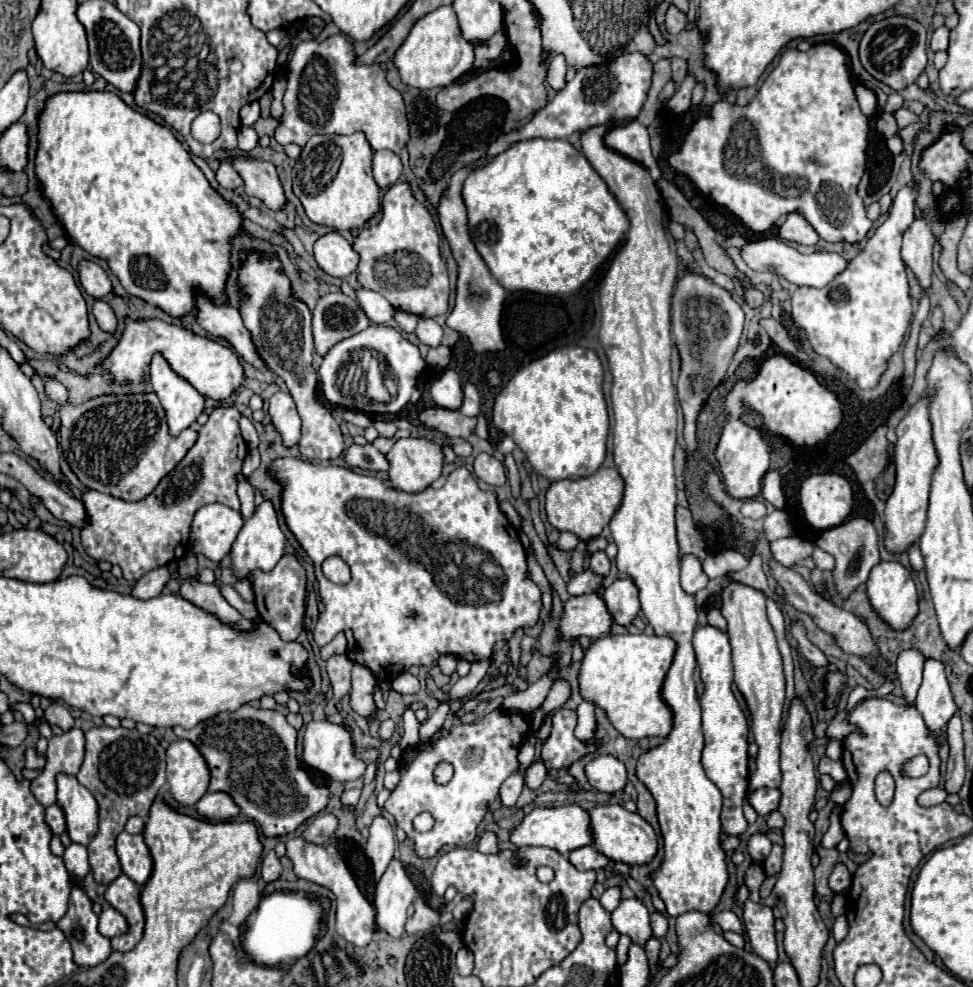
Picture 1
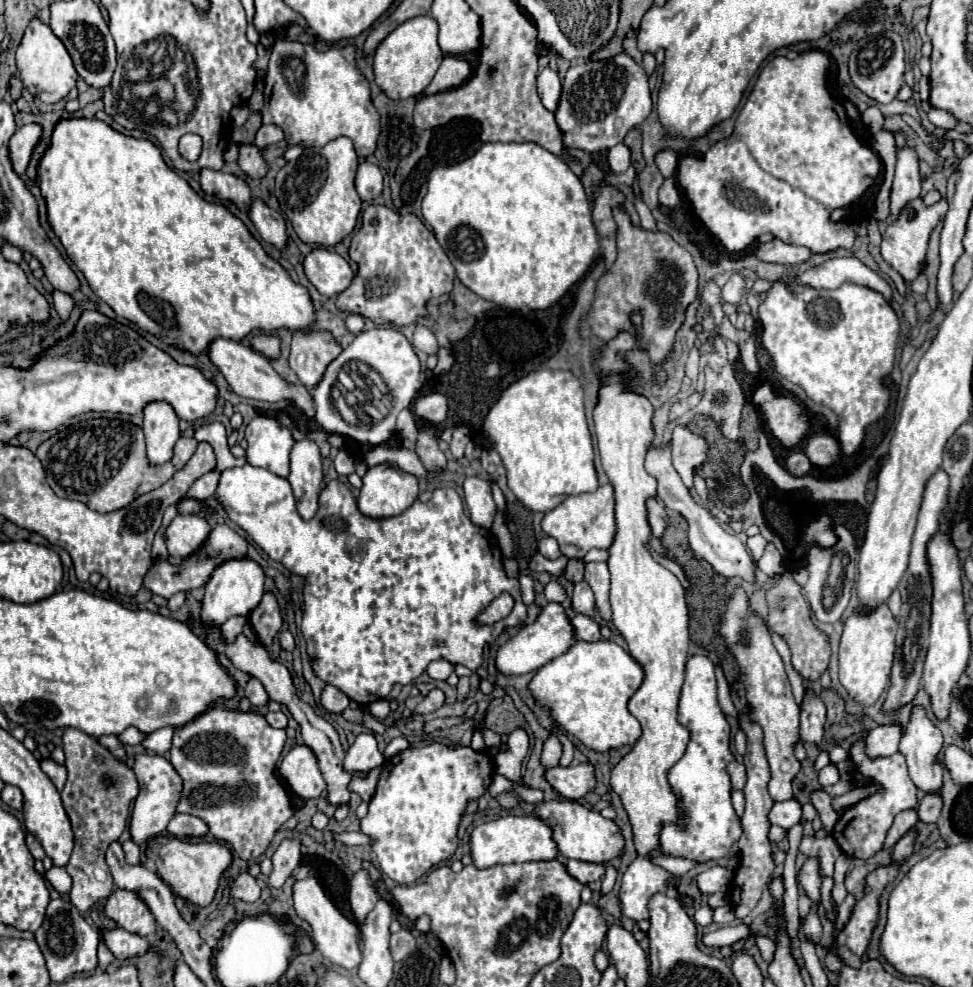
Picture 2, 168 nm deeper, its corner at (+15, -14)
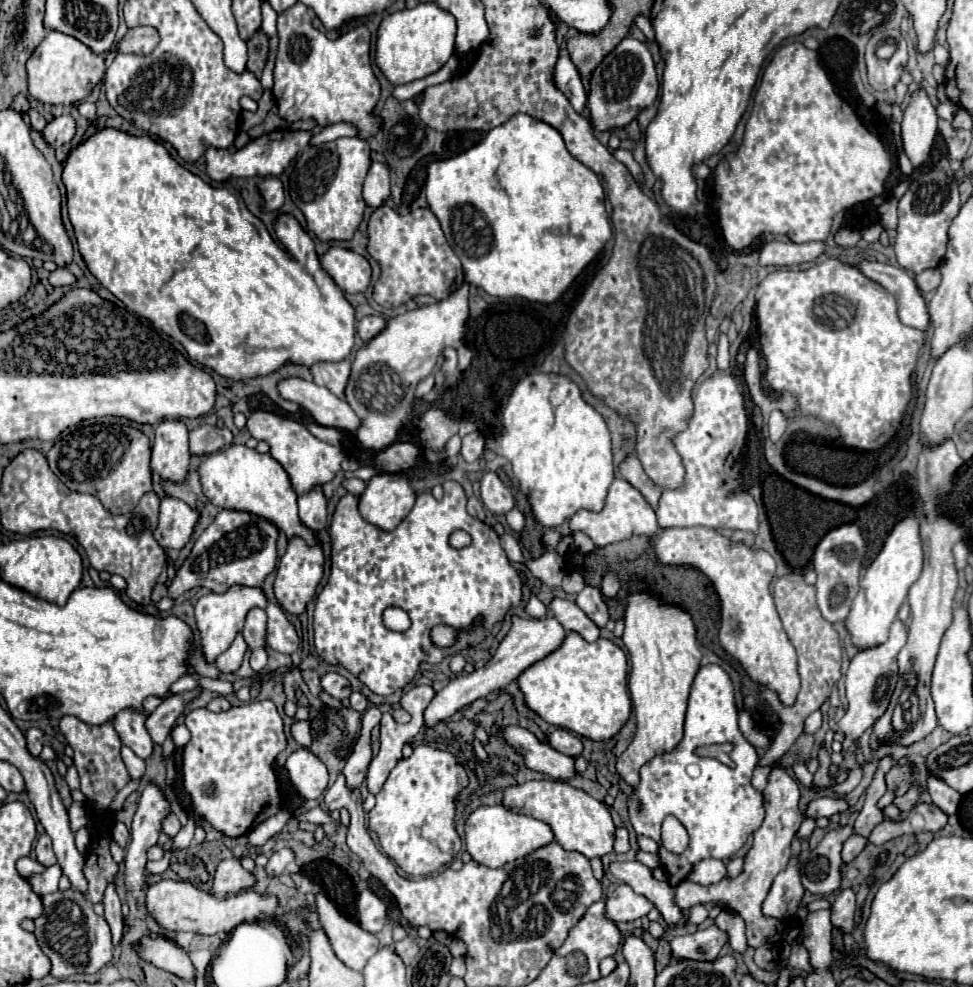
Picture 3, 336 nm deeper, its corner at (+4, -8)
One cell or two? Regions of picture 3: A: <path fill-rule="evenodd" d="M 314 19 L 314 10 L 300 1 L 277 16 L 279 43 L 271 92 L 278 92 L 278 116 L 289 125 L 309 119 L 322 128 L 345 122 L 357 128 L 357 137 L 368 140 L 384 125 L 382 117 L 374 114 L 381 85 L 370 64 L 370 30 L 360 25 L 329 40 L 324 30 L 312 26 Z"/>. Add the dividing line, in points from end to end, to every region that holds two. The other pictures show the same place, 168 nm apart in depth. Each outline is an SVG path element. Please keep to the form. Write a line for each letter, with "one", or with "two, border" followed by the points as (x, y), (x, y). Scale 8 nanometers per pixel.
A: one

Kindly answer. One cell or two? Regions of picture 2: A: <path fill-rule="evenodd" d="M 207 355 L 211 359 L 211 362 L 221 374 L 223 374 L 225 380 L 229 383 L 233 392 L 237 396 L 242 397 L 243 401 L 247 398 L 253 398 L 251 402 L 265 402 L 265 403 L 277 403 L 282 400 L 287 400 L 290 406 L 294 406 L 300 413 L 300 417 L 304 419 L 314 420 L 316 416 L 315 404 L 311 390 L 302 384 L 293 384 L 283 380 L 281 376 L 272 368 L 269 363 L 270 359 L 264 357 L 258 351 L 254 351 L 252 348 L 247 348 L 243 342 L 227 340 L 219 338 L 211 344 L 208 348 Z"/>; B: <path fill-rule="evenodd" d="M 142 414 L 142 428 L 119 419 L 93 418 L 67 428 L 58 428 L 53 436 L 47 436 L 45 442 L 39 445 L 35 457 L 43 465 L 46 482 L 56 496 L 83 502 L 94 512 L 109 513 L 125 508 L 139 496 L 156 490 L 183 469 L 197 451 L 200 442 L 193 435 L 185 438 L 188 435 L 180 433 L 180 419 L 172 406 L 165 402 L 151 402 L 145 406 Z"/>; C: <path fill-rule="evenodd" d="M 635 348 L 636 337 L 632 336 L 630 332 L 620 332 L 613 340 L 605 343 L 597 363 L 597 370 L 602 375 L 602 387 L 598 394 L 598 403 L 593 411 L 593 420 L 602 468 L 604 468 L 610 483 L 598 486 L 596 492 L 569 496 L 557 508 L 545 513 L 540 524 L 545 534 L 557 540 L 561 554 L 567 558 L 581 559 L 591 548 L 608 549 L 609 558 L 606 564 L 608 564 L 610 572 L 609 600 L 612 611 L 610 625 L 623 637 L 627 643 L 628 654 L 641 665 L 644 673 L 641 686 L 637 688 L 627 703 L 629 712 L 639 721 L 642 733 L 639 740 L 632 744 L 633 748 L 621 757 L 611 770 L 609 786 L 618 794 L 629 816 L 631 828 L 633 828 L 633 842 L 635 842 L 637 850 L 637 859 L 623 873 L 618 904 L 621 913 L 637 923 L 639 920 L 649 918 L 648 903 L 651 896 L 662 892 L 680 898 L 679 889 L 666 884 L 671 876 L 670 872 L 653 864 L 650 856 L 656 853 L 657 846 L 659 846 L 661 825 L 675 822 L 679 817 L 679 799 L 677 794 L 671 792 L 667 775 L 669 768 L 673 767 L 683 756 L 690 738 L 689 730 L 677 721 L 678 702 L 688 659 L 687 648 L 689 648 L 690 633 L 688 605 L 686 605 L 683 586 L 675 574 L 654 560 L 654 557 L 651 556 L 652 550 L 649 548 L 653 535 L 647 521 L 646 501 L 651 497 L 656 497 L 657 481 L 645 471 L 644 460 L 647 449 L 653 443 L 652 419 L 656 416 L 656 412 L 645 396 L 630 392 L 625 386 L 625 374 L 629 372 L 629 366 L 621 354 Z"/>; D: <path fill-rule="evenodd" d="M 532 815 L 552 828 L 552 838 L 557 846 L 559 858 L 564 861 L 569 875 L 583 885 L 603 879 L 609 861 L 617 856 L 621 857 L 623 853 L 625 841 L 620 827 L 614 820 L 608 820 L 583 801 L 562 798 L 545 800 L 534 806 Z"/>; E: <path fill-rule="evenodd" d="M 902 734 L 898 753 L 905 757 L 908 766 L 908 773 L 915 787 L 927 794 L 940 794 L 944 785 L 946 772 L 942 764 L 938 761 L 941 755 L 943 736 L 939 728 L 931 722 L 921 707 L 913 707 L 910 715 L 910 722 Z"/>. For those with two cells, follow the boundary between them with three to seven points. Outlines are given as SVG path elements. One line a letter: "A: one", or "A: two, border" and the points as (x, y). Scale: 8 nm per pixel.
A: one
B: two, border (142, 428), (146, 459), (152, 465), (164, 463), (172, 456), (174, 443), (181, 434)
C: two, border (610, 482), (613, 489), (616, 532), (608, 548)
D: two, border (563, 860), (565, 858), (581, 859), (605, 865)
E: one

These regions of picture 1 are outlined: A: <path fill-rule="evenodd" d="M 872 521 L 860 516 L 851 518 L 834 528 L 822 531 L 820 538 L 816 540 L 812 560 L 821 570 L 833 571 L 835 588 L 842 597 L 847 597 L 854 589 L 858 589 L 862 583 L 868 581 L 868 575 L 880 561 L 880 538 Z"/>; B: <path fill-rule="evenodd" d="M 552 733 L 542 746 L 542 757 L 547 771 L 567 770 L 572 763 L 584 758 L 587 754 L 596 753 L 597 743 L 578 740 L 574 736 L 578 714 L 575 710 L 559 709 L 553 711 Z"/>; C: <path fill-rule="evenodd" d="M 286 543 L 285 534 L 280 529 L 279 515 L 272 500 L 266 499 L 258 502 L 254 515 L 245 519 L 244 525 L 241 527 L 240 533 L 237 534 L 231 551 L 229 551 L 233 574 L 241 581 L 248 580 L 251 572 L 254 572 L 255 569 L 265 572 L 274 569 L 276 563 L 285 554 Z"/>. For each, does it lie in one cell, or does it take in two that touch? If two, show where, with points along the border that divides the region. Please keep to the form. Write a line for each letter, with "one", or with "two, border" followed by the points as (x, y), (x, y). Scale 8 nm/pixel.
A: two, border (817, 547), (828, 551), (832, 555), (835, 560), (832, 567), (833, 570)
B: one
C: one

